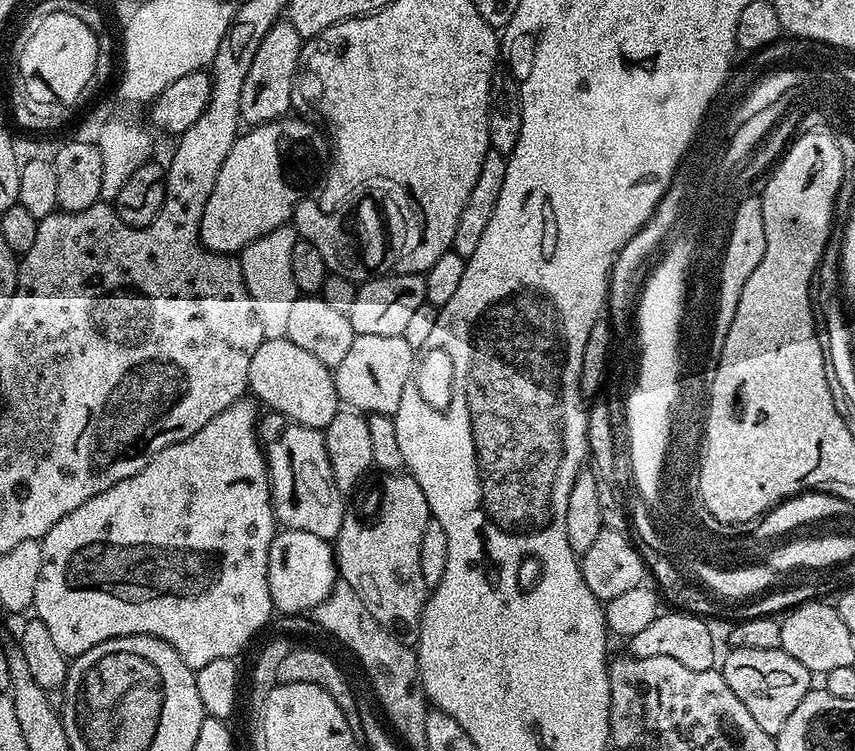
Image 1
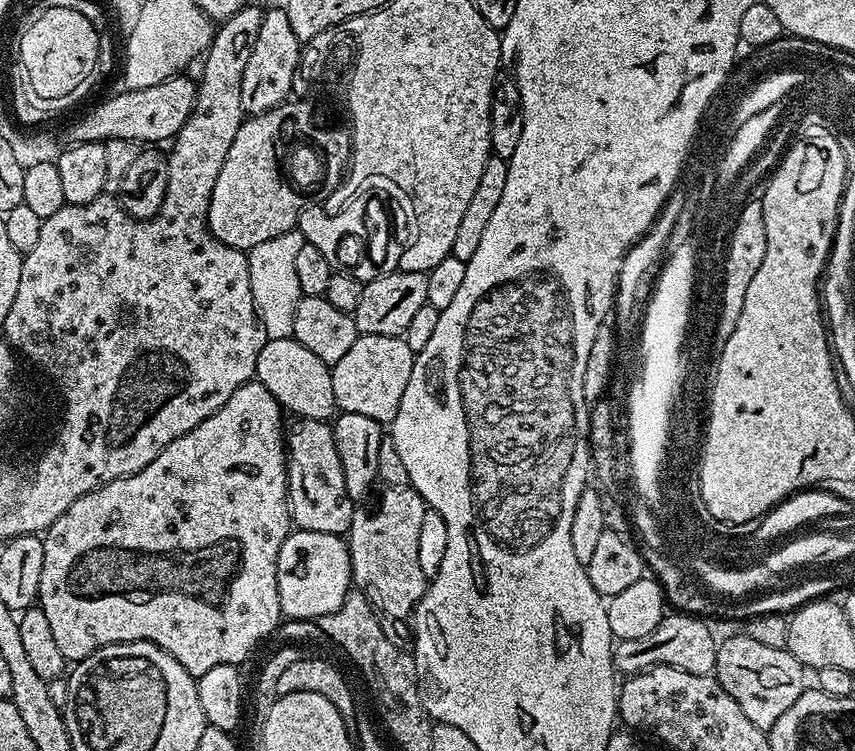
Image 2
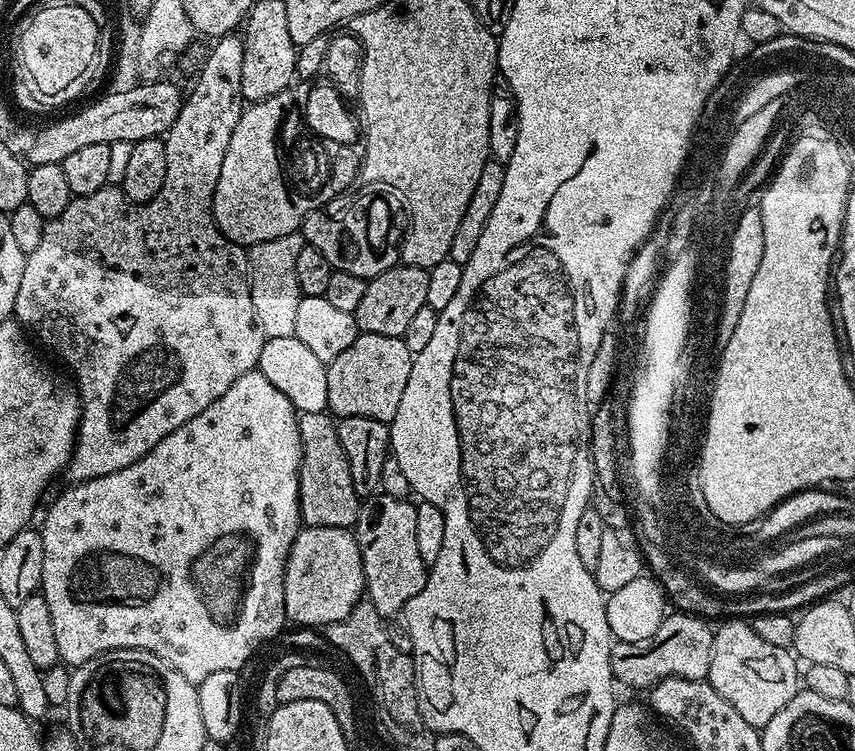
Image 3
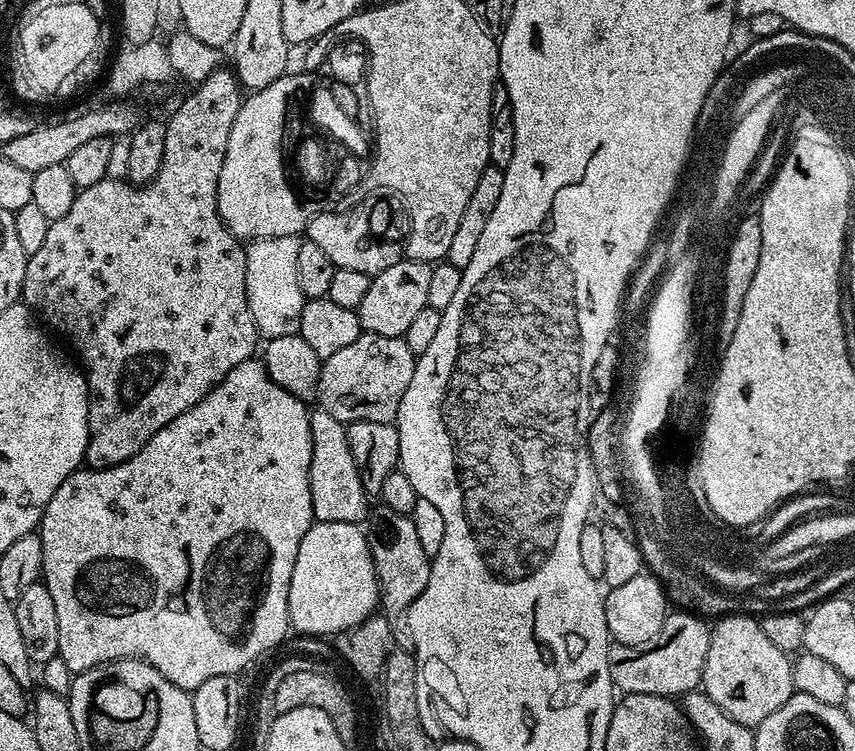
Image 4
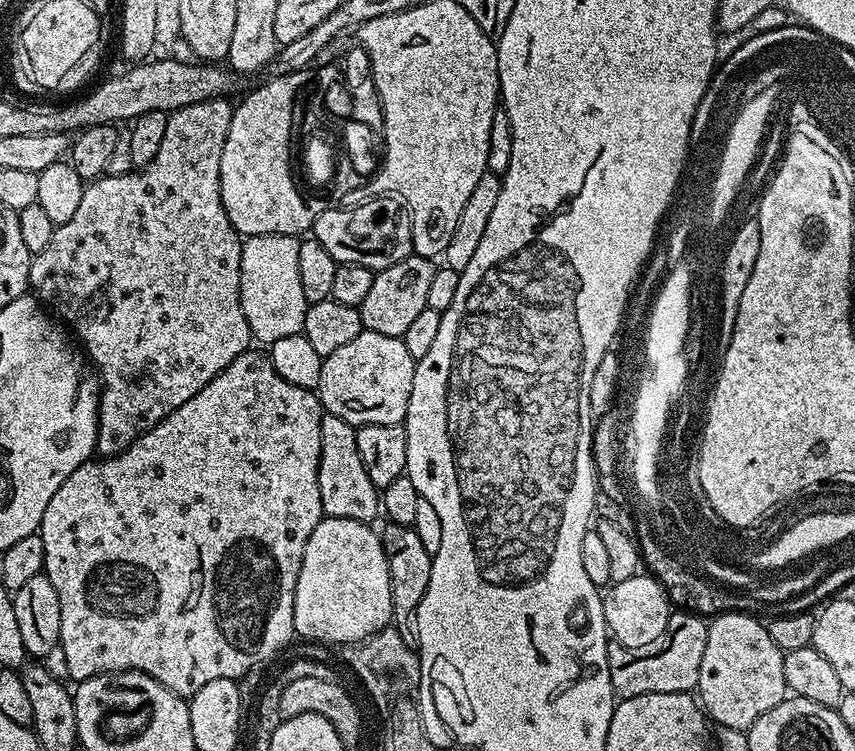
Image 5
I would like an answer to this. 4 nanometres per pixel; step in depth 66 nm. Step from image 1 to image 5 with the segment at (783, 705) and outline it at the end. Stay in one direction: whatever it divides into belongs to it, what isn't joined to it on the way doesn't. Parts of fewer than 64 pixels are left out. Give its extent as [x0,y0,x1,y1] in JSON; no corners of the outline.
[696,611,788,730]

